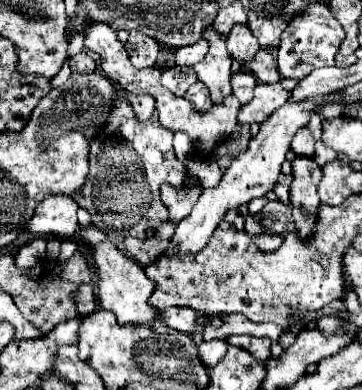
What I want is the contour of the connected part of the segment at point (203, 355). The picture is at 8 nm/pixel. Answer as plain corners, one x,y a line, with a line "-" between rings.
213,339
213,341
201,341
201,345
197,345
197,357
199,361
205,365
205,369
213,369
219,359
223,359
223,355
227,353
227,341
219,341
219,339

